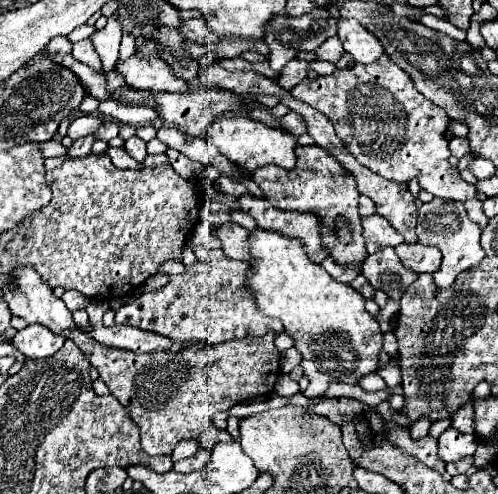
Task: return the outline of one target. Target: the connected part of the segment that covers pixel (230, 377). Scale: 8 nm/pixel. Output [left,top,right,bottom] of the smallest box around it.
[63,329,281,455]

